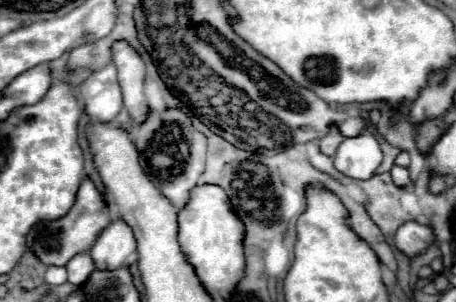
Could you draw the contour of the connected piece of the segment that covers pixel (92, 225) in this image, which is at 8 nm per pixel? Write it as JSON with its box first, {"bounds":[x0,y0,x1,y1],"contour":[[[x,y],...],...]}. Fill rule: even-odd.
{"bounds":[28,178,110,266],"contour":[[[86,178],[80,184],[78,196],[76,196],[76,204],[70,208],[70,212],[58,220],[52,222],[40,222],[36,224],[36,228],[28,234],[28,248],[36,252],[36,256],[44,262],[44,264],[56,264],[56,266],[64,266],[74,254],[86,252],[92,248],[94,240],[98,238],[98,234],[110,224],[108,218],[108,204],[102,196],[102,192],[96,188],[96,184]]]}

